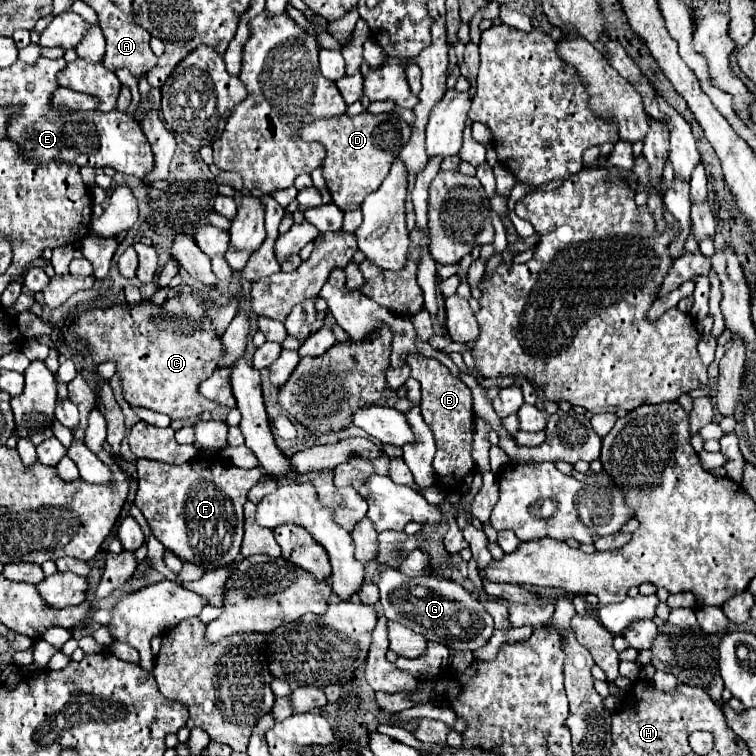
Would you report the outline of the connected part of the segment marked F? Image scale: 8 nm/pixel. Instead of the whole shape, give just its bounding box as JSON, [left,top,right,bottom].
[136,455,264,569]

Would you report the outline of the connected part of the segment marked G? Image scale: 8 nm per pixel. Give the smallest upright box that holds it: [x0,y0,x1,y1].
[366,563,492,651]

